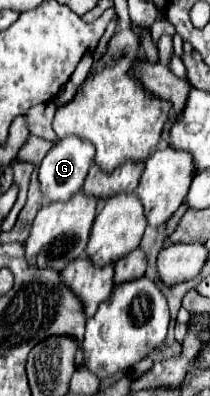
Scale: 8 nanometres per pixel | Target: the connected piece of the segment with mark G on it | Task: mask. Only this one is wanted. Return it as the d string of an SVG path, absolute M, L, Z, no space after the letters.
M67 136L63 140L57 140L55 146L47 152L43 162L39 164L39 186L41 186L43 198L49 202L71 200L71 196L75 196L83 186L87 170L93 164L93 154L95 154L95 146L77 136Z

